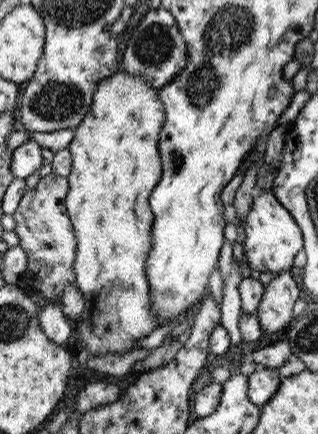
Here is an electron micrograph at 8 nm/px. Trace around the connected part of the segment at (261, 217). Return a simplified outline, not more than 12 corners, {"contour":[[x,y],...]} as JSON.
{"contour":[[270,190],[245,218],[249,267],[288,271],[301,227]]}

